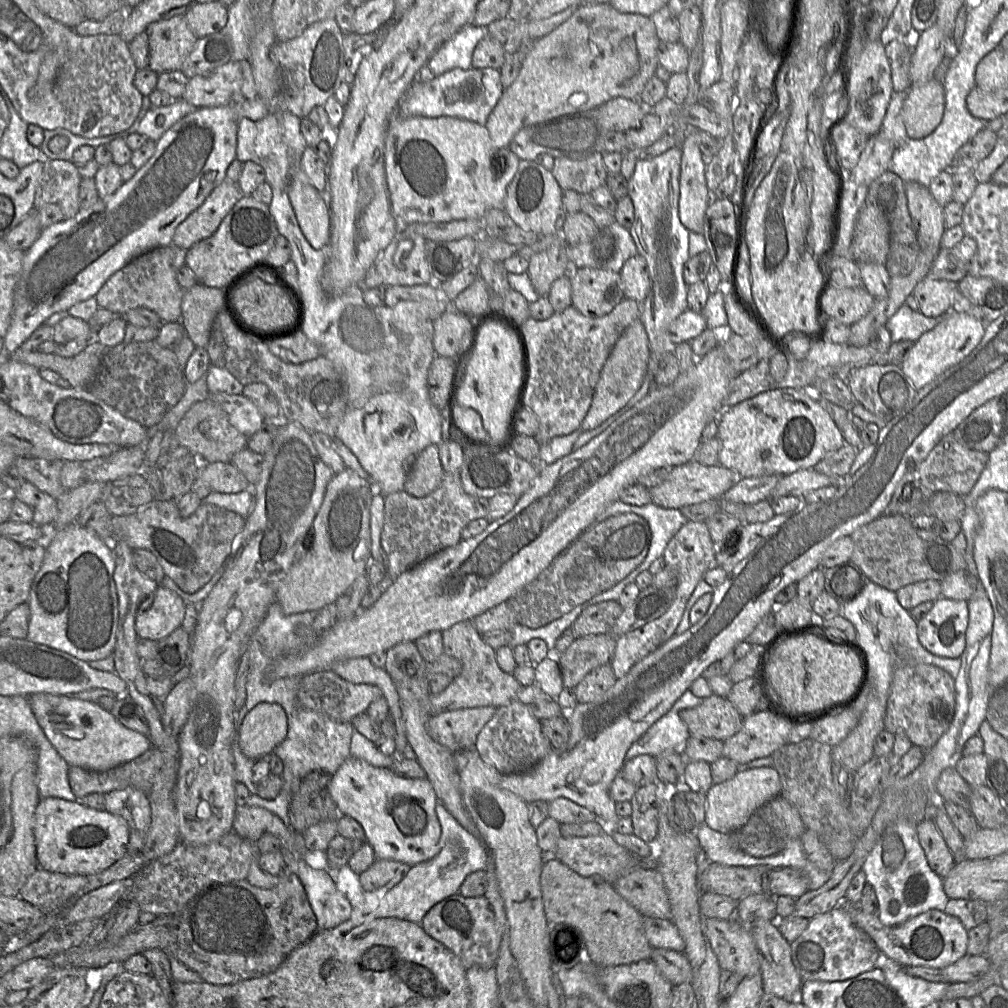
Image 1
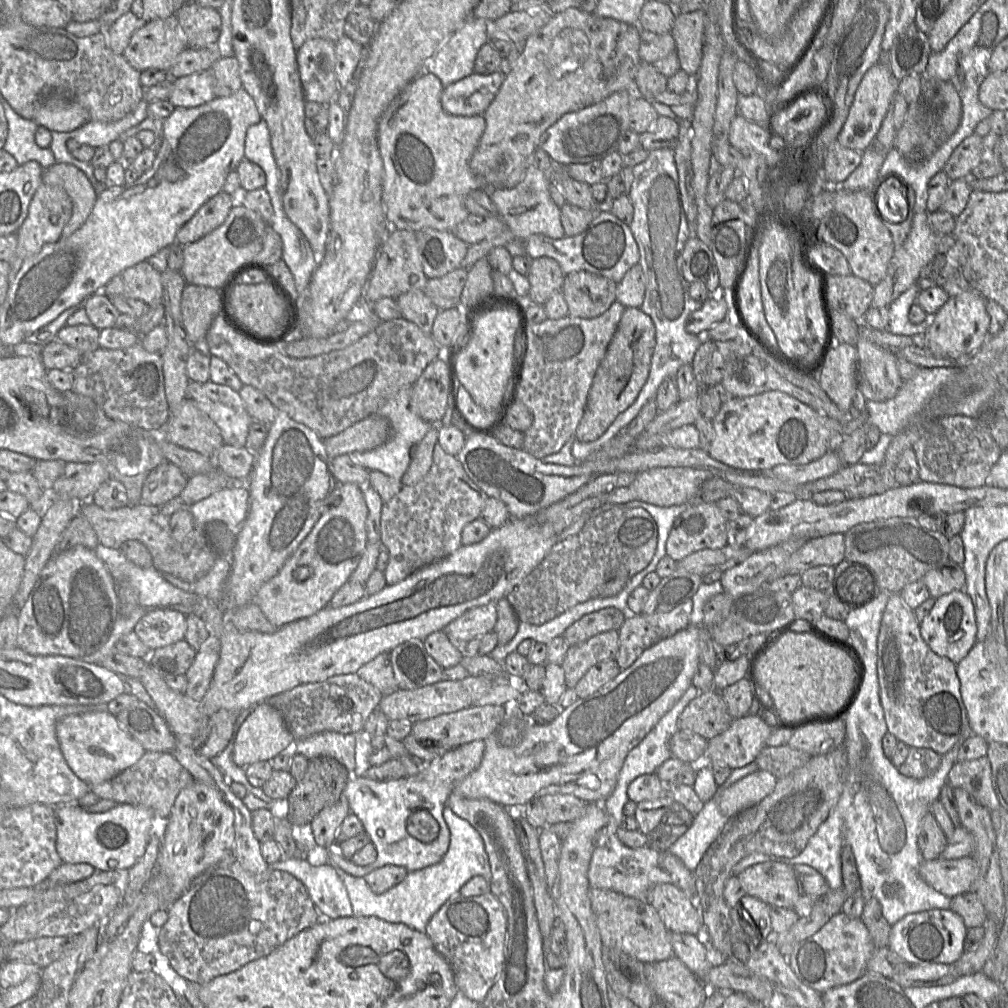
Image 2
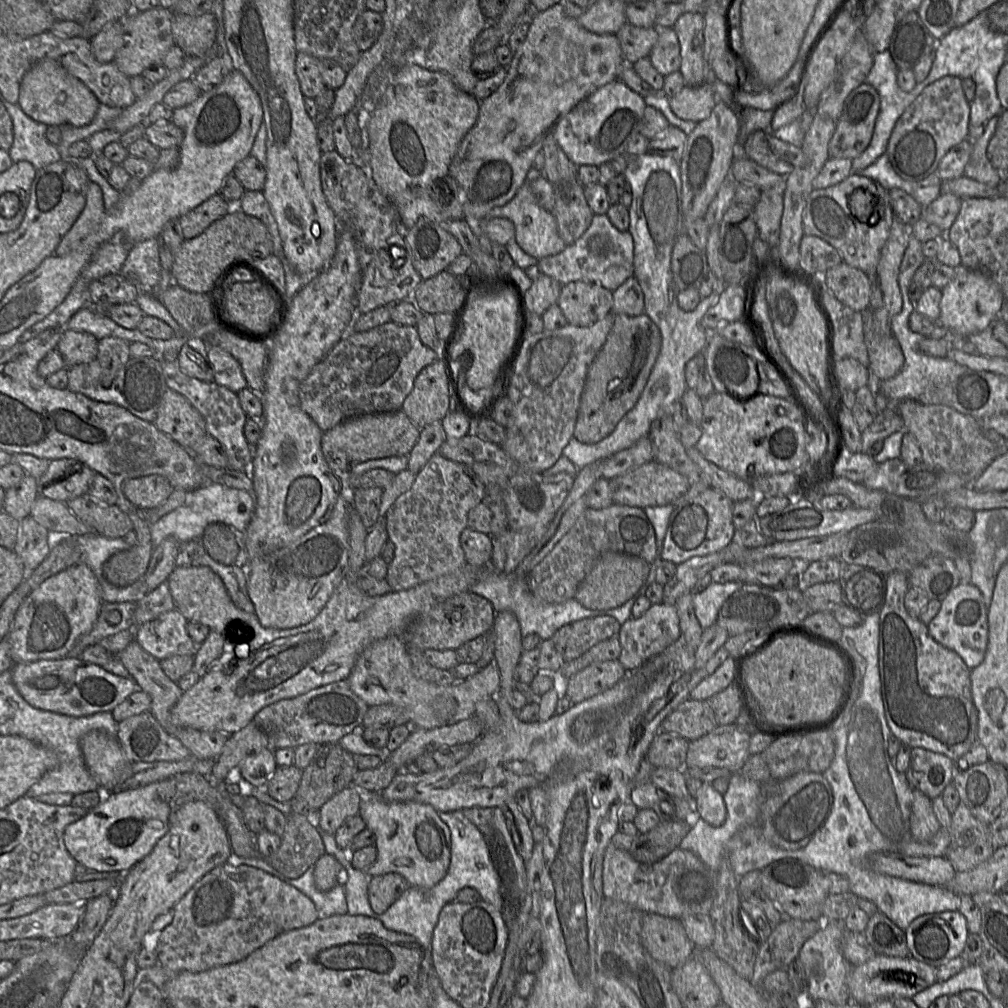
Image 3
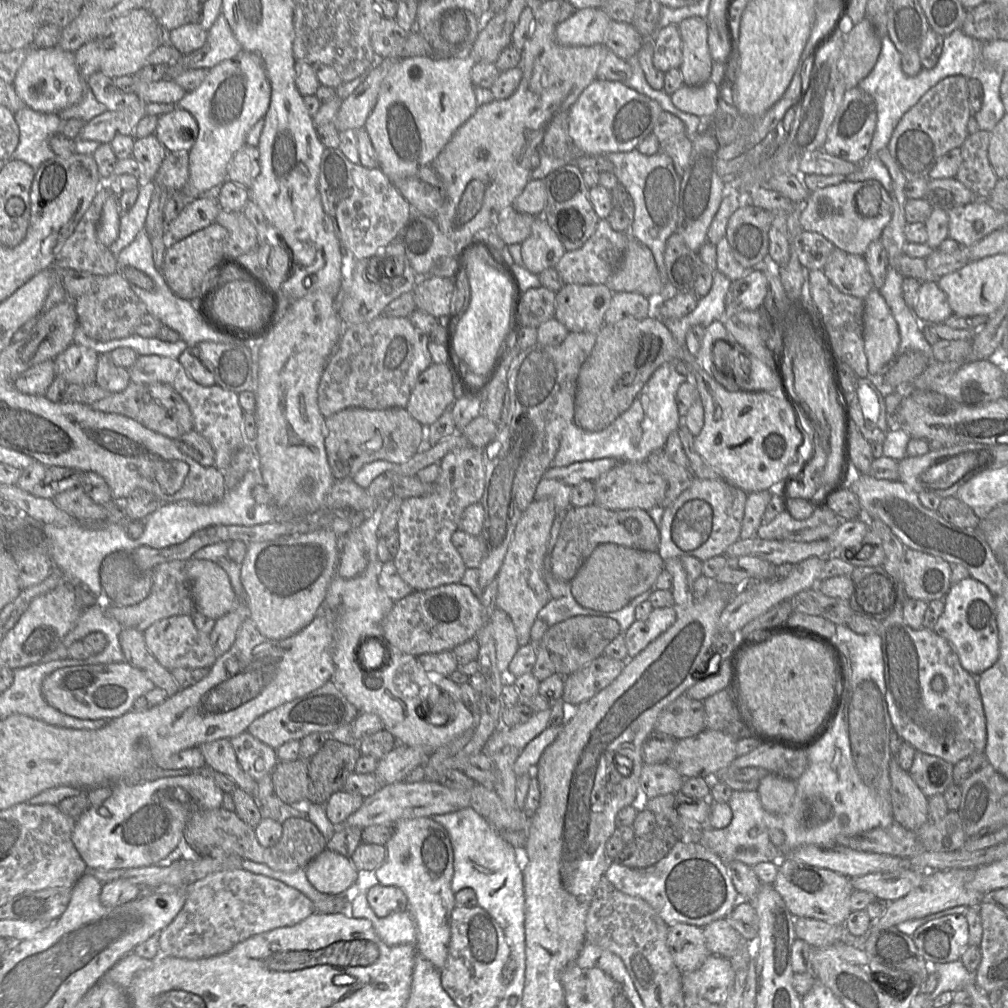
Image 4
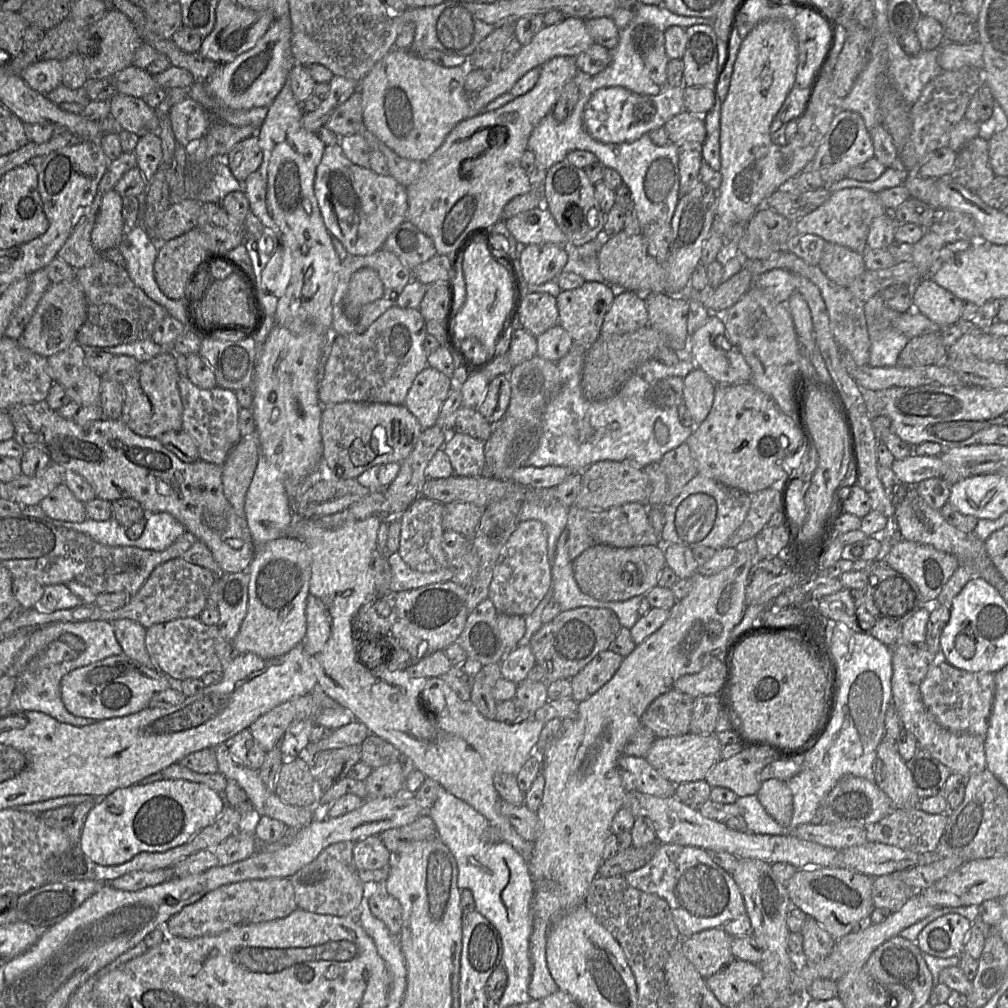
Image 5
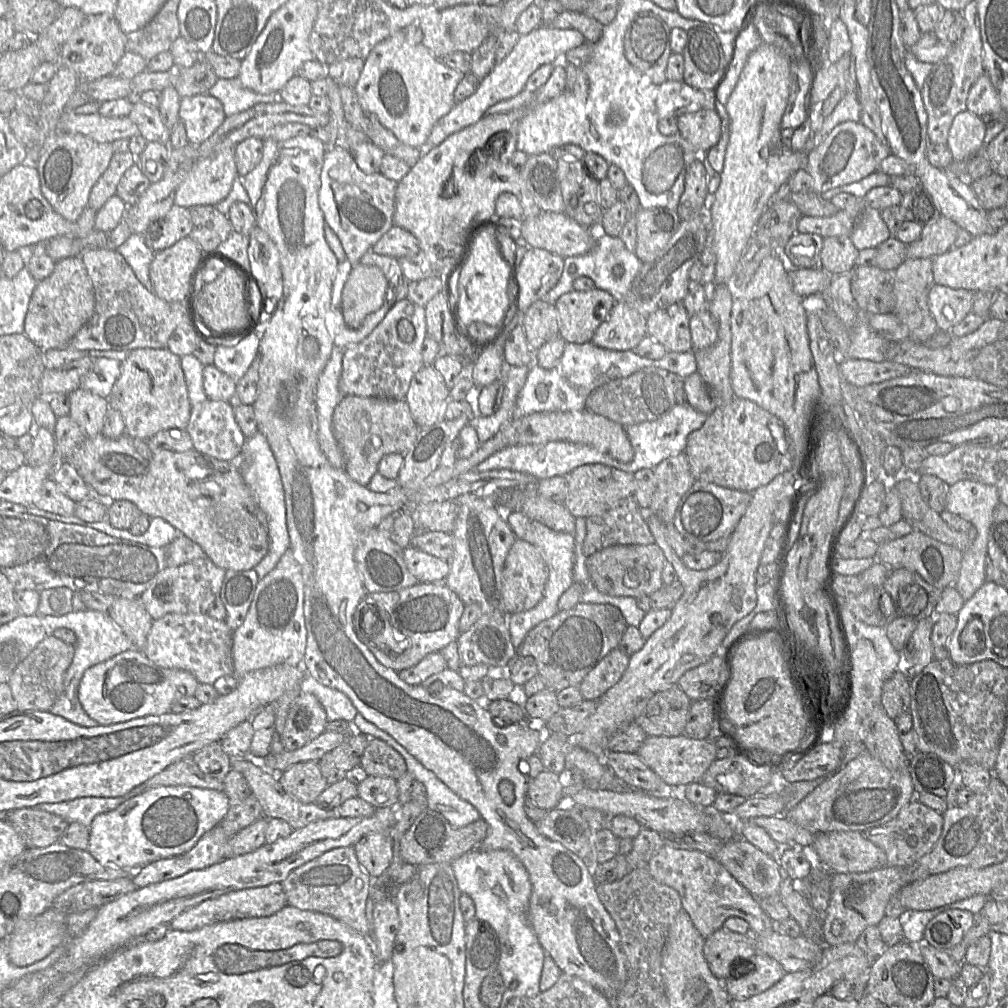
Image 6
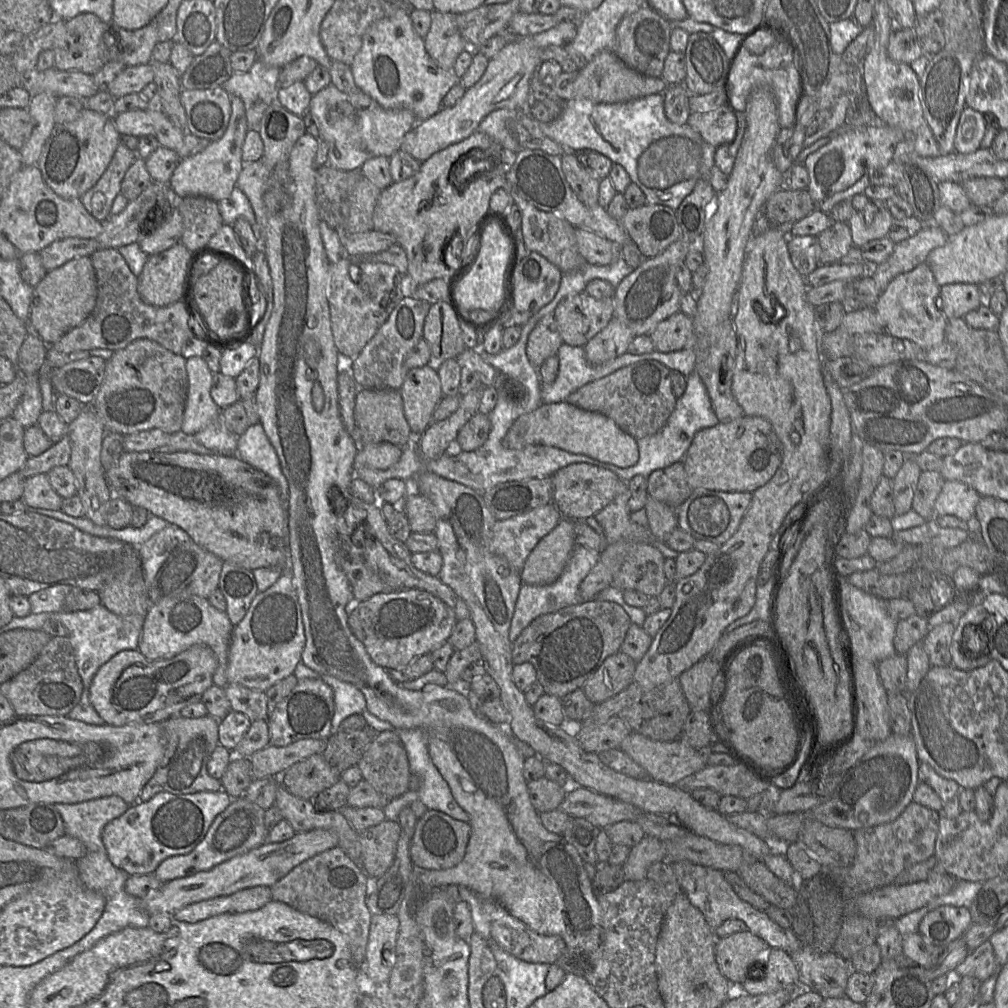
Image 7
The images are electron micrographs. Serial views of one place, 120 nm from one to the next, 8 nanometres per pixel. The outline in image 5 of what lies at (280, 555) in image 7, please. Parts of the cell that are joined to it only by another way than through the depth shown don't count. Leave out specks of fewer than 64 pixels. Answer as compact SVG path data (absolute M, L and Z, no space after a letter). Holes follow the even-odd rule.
M16 405L7 410L14 426L13 439L24 449L39 448L47 452L50 465L73 471L82 476L93 488L97 498L114 502L132 498L140 503L147 514L167 512L178 520L187 532L211 551L222 574L247 571L253 559L255 544L246 525L226 499L222 484L222 466L202 459L193 463L180 460L163 446L157 438L144 437L133 432L121 419L99 419L78 425L61 417L45 405Z

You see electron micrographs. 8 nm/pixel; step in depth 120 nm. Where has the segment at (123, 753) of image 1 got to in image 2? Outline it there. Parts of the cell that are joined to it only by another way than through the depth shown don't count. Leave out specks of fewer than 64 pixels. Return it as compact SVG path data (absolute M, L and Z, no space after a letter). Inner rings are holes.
M108 711L66 716L58 721L56 735L68 766L90 787L110 780L138 761L145 752L142 745L119 725L116 716Z

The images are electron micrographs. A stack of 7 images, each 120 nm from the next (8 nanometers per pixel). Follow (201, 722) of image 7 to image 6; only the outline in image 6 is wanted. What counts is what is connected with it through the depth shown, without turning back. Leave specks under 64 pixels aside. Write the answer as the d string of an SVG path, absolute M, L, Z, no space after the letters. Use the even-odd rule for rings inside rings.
M193 756L186 757L169 765L152 778L145 781L144 785L133 788L123 796L130 799L150 788L159 786L193 786L224 791L223 781L204 774L192 757Z

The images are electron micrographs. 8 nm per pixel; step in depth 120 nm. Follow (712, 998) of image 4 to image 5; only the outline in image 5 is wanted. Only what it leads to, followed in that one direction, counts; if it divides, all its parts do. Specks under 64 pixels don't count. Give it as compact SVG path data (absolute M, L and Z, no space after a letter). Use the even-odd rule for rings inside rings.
M734 959L719 972L707 978L706 984L724 1007L734 1006L758 989L762 975L758 964Z

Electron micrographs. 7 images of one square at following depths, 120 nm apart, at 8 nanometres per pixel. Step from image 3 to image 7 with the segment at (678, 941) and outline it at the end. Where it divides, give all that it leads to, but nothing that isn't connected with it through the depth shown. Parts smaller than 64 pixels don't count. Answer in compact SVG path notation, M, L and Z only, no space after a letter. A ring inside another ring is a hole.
M750 931L737 932L719 938L715 958L720 972L728 981L742 984L749 978L758 980L757 970L767 966L768 956L763 953L771 947Z

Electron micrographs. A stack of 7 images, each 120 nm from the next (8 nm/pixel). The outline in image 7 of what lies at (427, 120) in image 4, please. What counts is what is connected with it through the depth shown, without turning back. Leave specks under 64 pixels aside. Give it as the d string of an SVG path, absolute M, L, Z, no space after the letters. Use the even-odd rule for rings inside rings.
M406 7L388 17L375 21L361 37L362 46L350 65L356 87L385 109L408 109L418 121L435 115L441 109L441 101L459 78L453 71L439 67L428 55L424 39L413 28L410 12Z

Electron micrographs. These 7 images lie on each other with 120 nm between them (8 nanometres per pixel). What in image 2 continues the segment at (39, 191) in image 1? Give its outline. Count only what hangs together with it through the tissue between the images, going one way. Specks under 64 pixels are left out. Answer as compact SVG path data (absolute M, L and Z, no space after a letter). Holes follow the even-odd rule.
M54 164L43 171L42 183L62 188L72 201L72 215L62 230L66 238L87 220L97 199L97 193L87 176L71 164Z

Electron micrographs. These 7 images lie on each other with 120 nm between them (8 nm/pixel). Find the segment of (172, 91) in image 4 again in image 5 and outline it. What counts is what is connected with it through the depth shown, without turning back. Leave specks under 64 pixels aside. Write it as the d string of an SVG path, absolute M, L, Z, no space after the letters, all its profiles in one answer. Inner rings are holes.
M130 65L112 76L118 95L144 98L159 89L154 78L146 69Z

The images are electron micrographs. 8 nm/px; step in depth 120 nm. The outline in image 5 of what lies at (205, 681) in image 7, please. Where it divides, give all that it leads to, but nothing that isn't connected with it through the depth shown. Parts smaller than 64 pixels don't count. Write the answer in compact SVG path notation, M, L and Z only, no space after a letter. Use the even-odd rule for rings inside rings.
M122 654L68 672L61 679L60 690L63 704L71 714L100 721L139 712L149 707L154 694L174 685L160 671L150 669Z

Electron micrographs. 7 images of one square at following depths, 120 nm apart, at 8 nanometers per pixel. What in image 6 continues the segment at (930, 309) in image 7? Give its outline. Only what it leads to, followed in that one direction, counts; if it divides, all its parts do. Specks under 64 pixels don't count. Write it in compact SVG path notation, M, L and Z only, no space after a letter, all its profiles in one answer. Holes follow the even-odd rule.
M905 259L892 273L891 285L895 296L893 313L899 318L909 331L909 339L925 342L933 336L939 328L928 307L928 294L935 284L933 278L933 259Z

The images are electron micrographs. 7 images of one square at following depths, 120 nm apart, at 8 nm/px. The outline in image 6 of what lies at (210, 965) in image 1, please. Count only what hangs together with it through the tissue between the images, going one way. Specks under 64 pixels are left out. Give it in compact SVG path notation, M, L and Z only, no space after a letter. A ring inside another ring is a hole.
M280 882L267 886L245 888L222 894L216 898L204 900L173 918L169 927L170 929L179 931L193 931L218 922L271 916L286 905L288 905L286 894Z

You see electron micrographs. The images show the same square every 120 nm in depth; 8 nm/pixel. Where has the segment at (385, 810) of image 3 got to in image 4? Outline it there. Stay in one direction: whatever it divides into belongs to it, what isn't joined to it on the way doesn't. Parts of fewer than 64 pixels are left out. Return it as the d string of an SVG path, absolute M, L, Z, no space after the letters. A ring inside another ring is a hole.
M431 817L402 819L393 828L393 835L385 845L384 862L375 871L376 877L380 884L397 886L404 891L407 911L416 927L417 954L441 970L448 956L451 913L456 907L455 893L451 889L454 853L449 833Z

